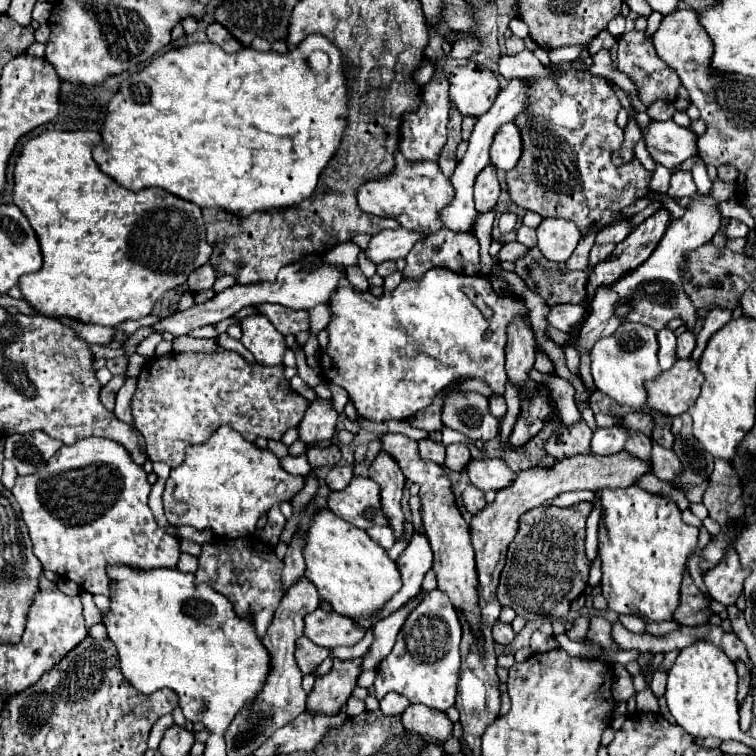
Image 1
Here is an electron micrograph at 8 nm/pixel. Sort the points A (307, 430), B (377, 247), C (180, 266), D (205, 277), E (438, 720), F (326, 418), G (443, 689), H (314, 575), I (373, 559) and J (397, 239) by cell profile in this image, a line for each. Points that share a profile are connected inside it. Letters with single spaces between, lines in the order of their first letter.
A F
B J
C
D
E
G
H I

